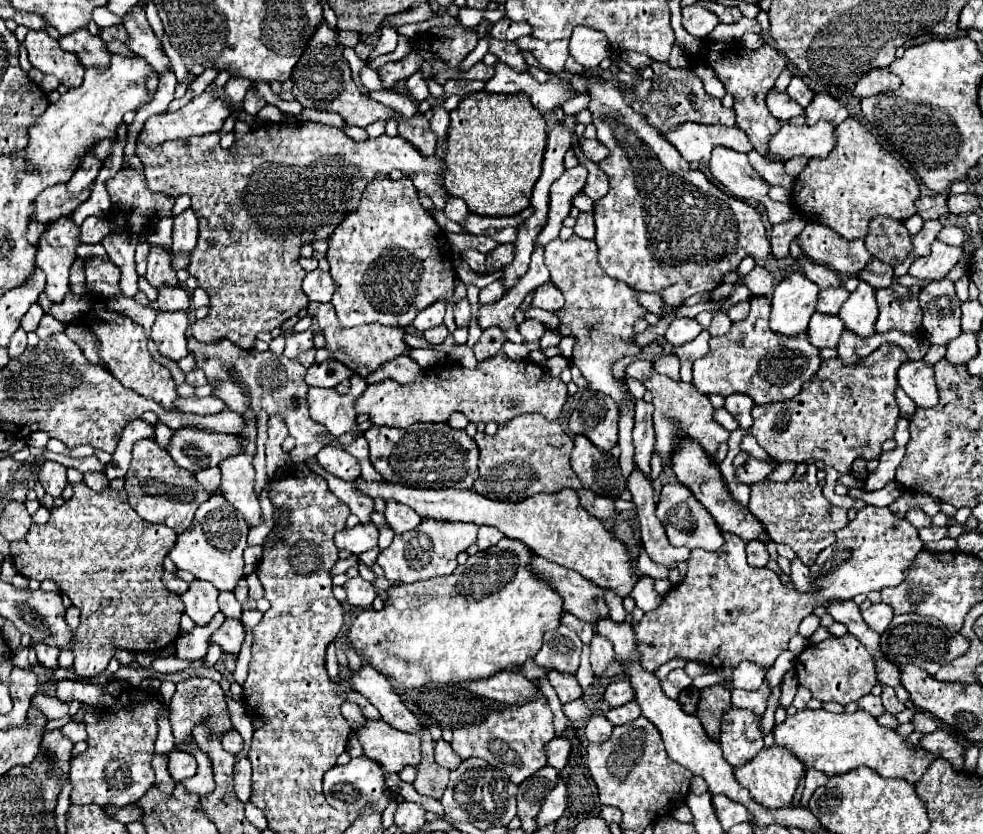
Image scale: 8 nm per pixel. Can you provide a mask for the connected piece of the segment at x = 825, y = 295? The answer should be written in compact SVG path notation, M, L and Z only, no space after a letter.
M845 287L839 289L821 289L819 291L819 301L817 301L817 311L827 313L827 315L837 315L843 303L847 301L849 291Z

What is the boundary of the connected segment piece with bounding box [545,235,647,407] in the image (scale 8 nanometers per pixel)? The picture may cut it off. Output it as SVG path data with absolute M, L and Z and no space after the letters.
M571 235L567 241L553 239L545 245L545 265L551 273L551 281L561 289L565 297L565 307L555 313L559 317L559 327L551 329L559 337L573 337L573 363L581 369L583 377L589 381L589 389L601 391L611 397L619 407L625 401L633 401L627 393L623 379L613 377L613 365L625 357L639 357L643 347L635 345L635 321L647 315L647 309L635 301L635 289L623 281L607 277L607 273L597 263L595 241Z

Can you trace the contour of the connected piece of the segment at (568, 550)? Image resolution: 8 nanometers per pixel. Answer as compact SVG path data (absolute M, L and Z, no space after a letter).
M361 477L353 483L363 495L371 499L381 497L383 501L401 501L415 509L421 517L429 517L441 523L475 523L499 527L505 537L525 543L535 555L573 569L603 589L615 589L615 593L621 597L627 597L637 583L635 567L631 565L623 543L611 537L599 519L581 507L573 489L561 489L559 493L537 493L535 497L527 497L527 501L505 503L481 497L481 493L475 493L473 489L415 489L389 481L369 483Z

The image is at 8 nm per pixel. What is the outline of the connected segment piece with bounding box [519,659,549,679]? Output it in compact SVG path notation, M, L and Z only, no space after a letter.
M531 659L531 661L525 661L525 665L523 665L523 667L519 667L519 671L521 671L527 679L537 679L537 677L541 677L541 675L549 673L549 671L547 671L547 669L543 669L543 667L537 667L533 659Z

